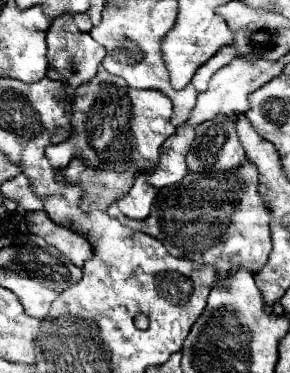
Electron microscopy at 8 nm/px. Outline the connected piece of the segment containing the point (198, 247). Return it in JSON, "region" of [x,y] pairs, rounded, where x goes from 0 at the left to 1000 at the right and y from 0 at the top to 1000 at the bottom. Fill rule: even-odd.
{"region":[[[848,429],[821,450],[779,461],[648,461],[621,488],[545,509],[503,590],[428,579],[400,542],[366,568],[400,579],[428,606],[545,638],[593,686],[662,686],[676,702],[738,708],[752,745],[772,745],[800,713],[841,713],[862,729],[890,729],[938,670],[938,579],[890,515],[890,493],[883,440]]]}

